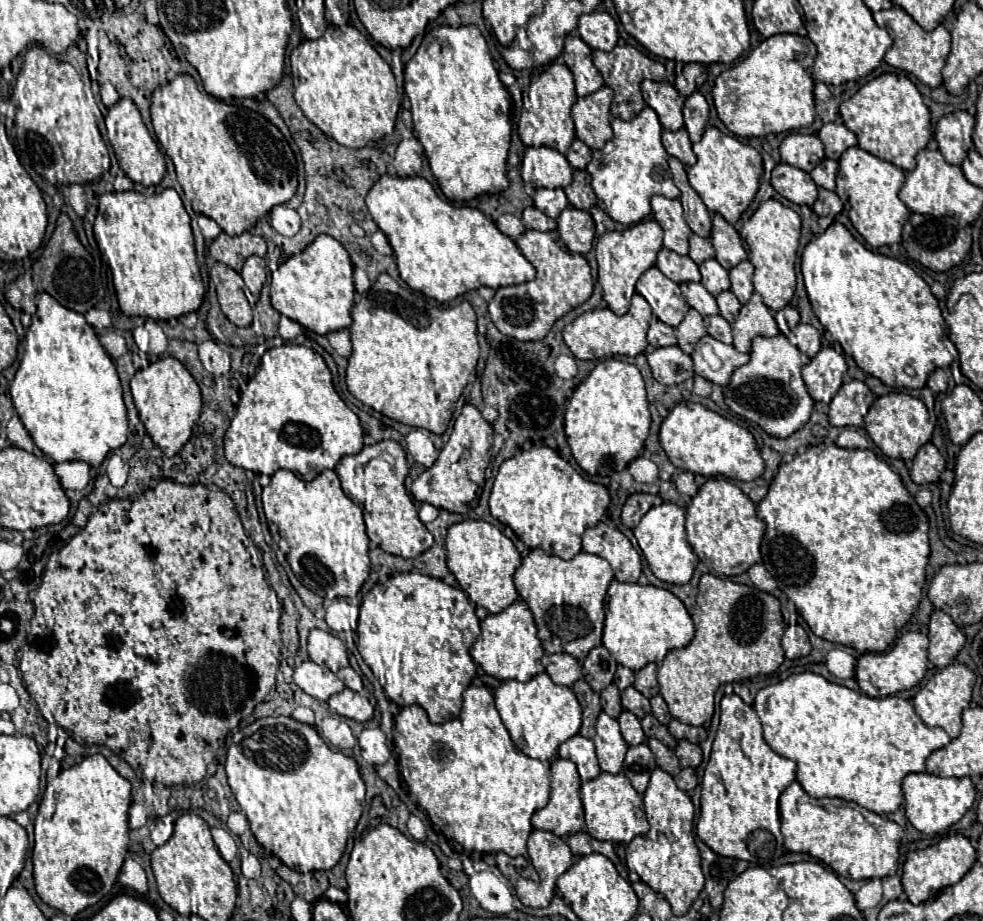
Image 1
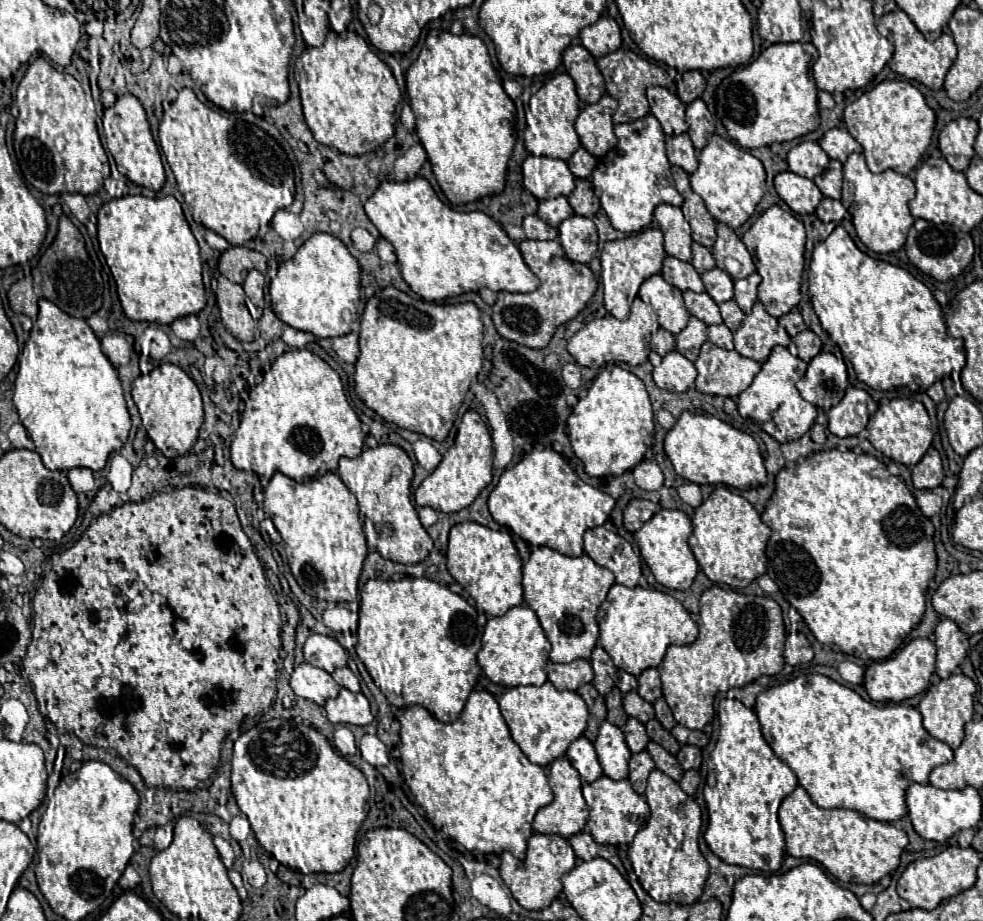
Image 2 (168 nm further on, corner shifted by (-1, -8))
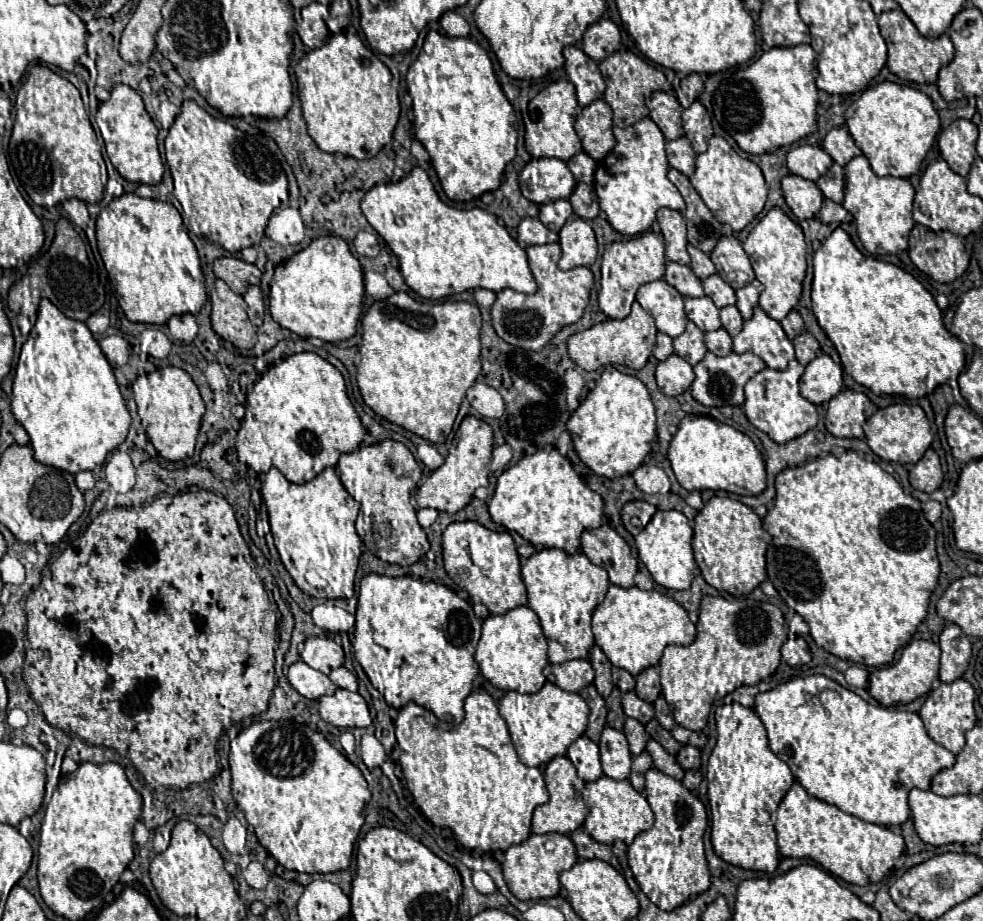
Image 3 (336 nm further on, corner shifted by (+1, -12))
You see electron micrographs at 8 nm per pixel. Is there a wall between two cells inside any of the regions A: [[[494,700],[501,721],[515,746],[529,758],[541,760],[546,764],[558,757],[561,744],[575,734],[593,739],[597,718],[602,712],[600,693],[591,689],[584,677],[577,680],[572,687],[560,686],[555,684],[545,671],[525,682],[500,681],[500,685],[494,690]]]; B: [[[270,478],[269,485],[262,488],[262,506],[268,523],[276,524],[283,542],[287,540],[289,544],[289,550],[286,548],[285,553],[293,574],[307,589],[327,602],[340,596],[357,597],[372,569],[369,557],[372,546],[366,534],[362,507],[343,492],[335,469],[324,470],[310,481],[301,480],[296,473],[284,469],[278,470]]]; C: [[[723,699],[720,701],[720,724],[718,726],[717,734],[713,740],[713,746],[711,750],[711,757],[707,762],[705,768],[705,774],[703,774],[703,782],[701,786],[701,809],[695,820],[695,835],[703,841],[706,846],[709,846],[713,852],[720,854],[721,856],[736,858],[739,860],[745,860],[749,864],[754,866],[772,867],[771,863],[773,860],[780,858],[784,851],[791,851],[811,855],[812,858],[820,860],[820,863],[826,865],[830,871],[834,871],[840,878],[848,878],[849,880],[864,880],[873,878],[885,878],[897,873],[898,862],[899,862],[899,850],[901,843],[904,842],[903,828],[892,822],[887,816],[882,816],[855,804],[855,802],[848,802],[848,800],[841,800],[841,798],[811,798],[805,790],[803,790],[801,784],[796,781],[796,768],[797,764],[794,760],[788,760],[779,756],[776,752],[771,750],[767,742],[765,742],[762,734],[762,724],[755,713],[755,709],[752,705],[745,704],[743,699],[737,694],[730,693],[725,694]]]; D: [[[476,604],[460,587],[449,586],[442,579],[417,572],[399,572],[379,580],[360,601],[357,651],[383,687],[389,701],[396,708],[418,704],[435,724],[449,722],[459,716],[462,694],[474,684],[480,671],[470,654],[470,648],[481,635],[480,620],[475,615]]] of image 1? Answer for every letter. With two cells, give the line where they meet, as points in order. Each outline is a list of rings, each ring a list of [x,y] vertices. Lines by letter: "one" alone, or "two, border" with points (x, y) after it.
A: two, border (572, 687), (572, 692), (581, 709), (579, 732)
B: one
C: two, border (795, 781), (778, 796), (779, 830), (785, 850)
D: one

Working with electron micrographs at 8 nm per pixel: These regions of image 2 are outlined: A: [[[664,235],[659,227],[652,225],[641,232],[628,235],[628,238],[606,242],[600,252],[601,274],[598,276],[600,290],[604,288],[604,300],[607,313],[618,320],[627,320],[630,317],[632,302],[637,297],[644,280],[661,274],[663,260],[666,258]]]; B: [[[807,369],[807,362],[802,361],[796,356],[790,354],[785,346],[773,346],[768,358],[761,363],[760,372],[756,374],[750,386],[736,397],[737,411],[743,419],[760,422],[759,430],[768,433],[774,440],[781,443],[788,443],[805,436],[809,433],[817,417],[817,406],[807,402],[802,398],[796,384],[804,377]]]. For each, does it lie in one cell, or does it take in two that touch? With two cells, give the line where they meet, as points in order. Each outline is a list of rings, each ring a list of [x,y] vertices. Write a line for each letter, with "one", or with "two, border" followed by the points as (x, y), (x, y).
A: one
B: one

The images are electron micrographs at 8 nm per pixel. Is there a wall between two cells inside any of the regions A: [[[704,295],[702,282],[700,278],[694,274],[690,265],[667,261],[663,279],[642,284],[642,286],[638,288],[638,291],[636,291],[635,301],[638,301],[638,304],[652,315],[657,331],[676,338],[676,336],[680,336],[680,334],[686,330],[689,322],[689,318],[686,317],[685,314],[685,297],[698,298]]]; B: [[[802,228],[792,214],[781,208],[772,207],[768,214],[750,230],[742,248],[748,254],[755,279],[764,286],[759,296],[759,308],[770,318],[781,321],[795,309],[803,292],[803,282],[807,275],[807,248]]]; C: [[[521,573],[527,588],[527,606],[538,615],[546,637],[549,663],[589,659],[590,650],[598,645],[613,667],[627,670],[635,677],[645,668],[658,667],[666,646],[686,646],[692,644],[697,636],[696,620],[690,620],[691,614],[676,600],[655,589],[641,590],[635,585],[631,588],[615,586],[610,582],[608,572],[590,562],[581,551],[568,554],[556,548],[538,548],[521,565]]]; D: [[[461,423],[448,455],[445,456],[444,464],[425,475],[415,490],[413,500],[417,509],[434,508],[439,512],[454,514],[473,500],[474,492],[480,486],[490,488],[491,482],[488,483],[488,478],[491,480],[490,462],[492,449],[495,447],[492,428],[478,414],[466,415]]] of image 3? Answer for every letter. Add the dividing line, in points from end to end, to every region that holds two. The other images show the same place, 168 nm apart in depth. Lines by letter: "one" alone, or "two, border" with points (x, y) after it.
A: two, border (662, 279), (665, 279), (685, 296)
B: one
C: two, border (610, 582), (605, 596), (591, 613), (590, 627), (595, 644)
D: one

